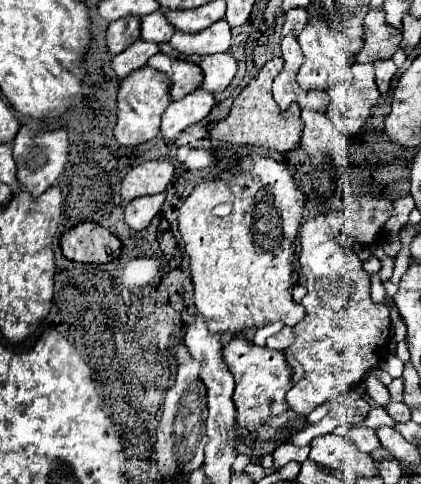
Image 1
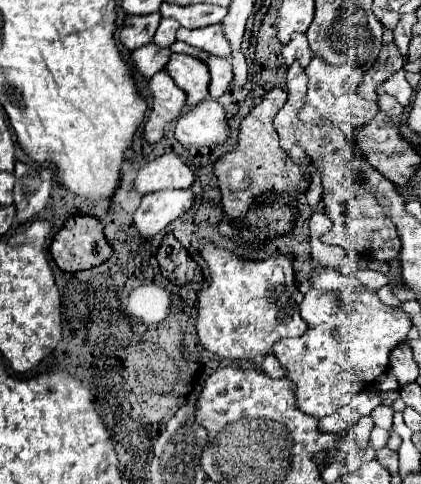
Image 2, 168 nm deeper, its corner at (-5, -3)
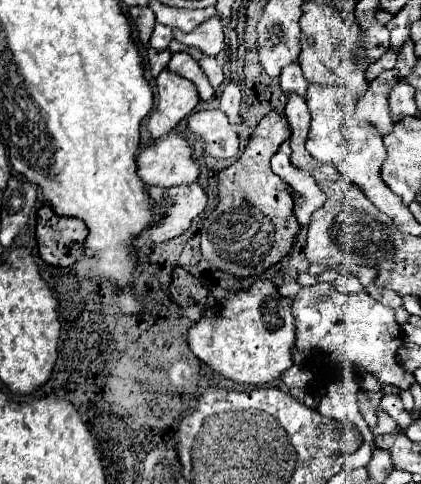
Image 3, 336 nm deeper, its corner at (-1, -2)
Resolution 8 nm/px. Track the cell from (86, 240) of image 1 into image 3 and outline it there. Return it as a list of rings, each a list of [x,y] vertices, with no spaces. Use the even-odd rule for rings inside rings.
[[[44,204],[36,212],[36,242],[40,258],[50,266],[70,266],[84,254],[88,228],[78,218],[60,218]]]

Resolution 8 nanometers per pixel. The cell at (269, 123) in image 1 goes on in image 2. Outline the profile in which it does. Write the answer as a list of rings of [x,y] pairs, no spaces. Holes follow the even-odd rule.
[[[282,87],[270,89],[262,101],[242,119],[240,131],[238,131],[238,143],[232,151],[224,153],[214,163],[214,173],[218,177],[218,185],[222,191],[222,205],[226,219],[220,225],[222,235],[244,243],[258,243],[274,235],[284,235],[292,227],[294,211],[288,207],[288,201],[300,193],[306,185],[304,169],[292,161],[292,157],[280,147],[280,137],[274,129],[274,115],[278,109],[286,103],[286,91]],[[274,191],[278,197],[278,203],[272,203],[272,199],[264,199],[264,205],[256,207],[252,203],[254,197]]]

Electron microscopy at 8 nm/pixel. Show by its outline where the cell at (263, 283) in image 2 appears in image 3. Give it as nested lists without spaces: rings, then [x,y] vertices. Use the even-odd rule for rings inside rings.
[[[258,280],[248,290],[234,292],[230,300],[220,302],[220,314],[204,314],[190,330],[188,344],[192,354],[220,374],[242,386],[270,384],[282,376],[292,362],[294,316],[290,300],[280,298],[278,288],[270,280]]]

